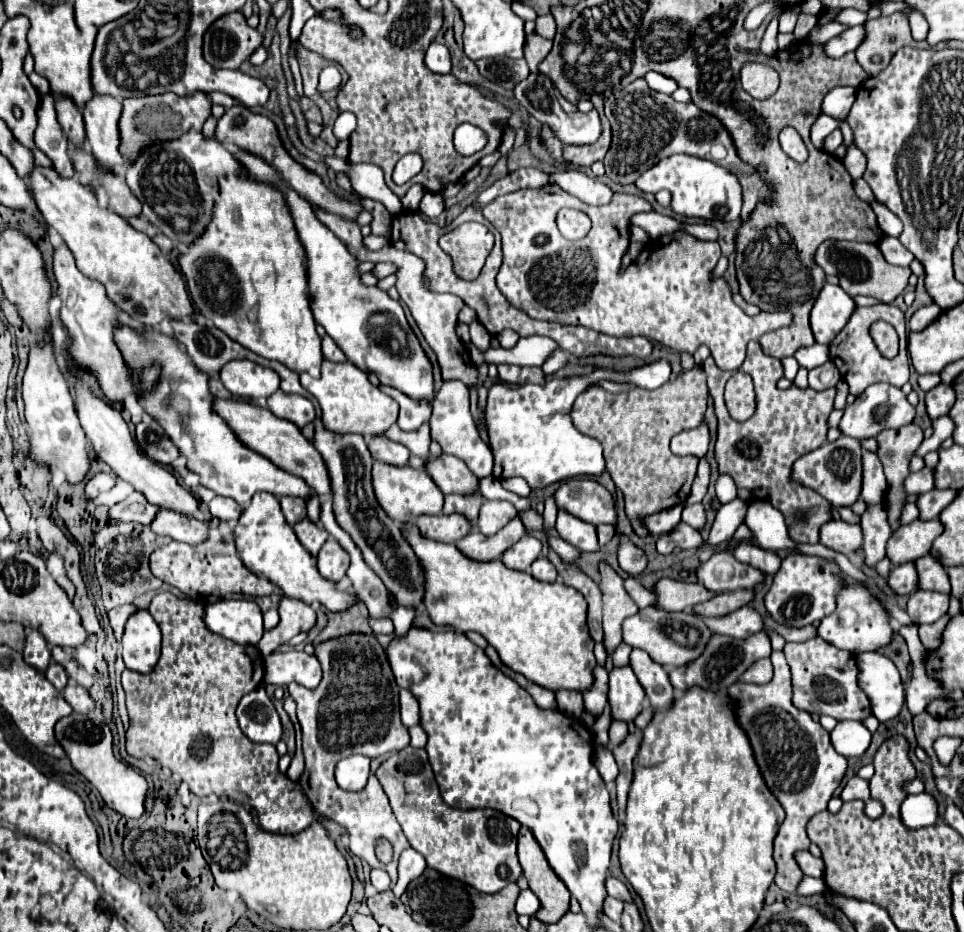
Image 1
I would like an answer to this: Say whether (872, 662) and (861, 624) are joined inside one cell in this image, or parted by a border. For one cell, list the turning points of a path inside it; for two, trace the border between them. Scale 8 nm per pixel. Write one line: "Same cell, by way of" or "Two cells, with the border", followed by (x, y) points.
Two cells, with the border (855, 655), (860, 655), (862, 652), (878, 651)

